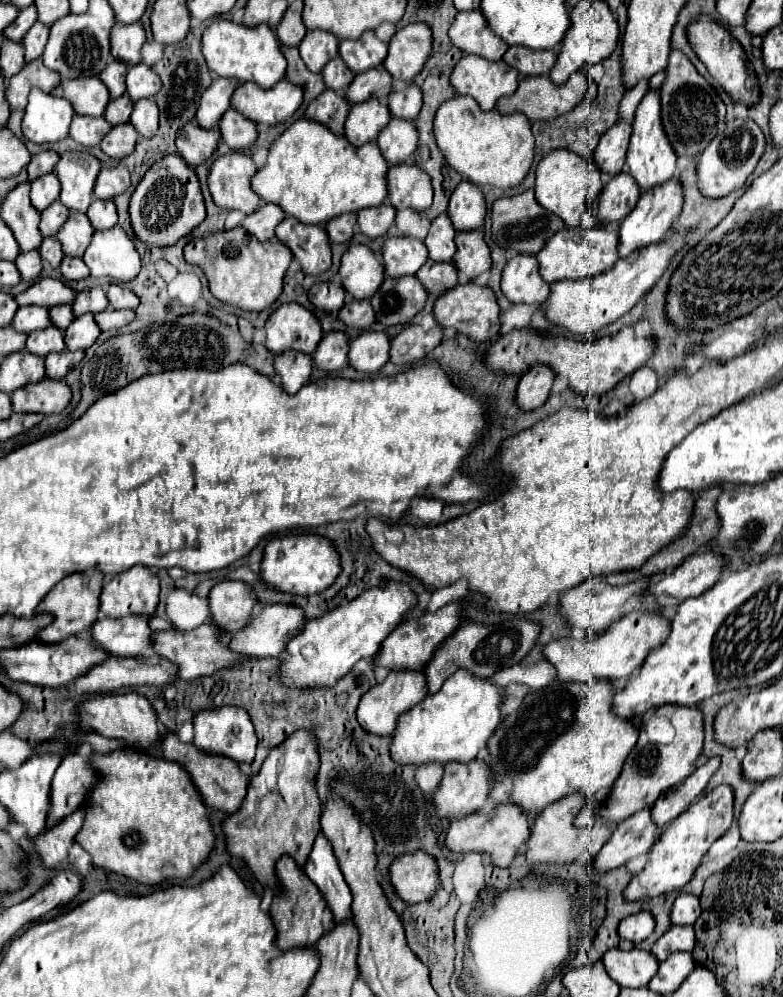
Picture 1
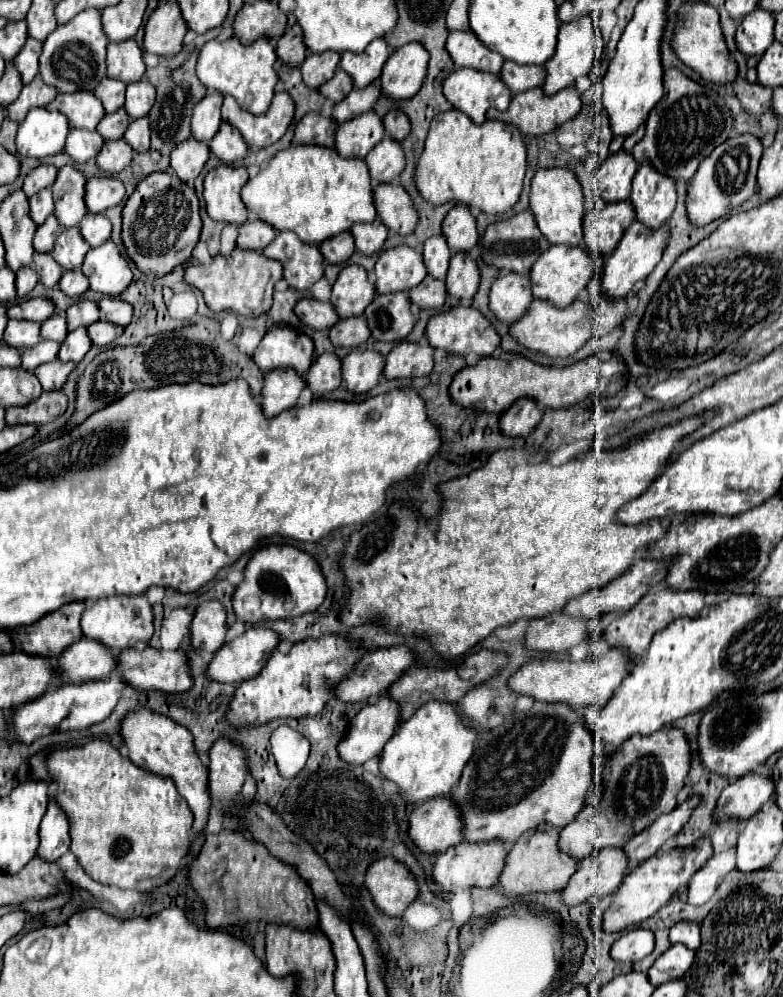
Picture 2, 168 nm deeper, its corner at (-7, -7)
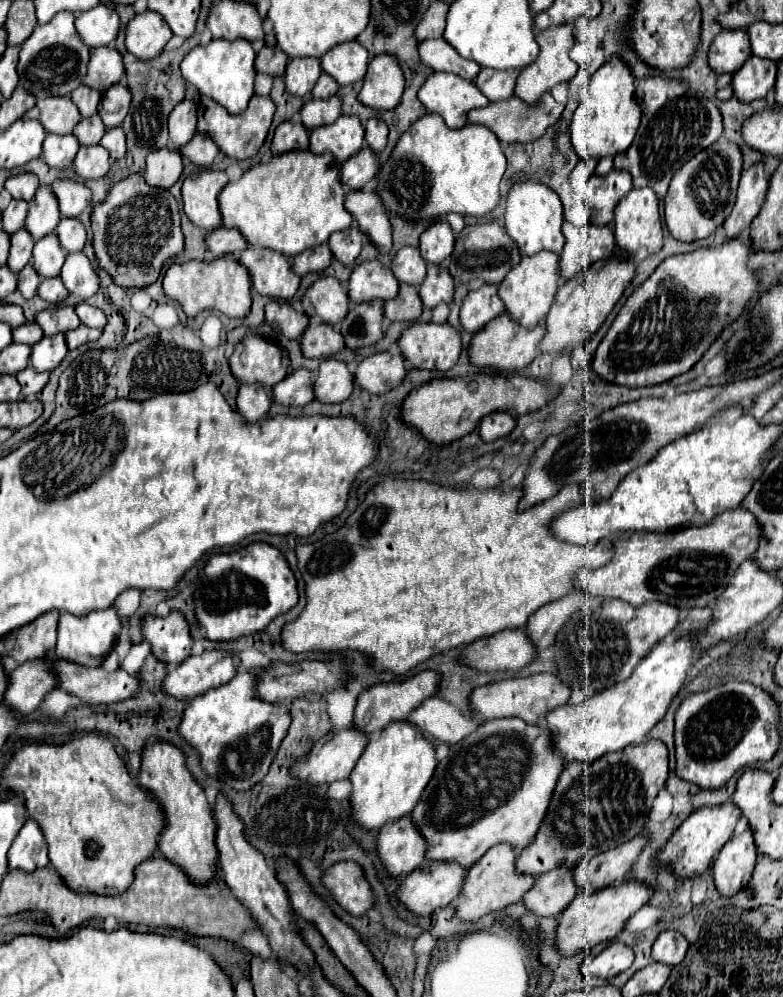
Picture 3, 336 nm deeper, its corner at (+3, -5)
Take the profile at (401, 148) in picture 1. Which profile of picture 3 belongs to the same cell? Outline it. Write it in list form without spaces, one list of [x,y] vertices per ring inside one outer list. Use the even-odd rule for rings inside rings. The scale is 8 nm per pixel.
[[[364,146],[358,154],[348,158],[344,166],[340,166],[340,178],[342,184],[352,190],[362,190],[366,182],[370,182],[378,172],[376,154],[368,152],[368,146]]]

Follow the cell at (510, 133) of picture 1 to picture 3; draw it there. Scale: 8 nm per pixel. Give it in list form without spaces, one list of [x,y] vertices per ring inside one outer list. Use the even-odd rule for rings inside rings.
[[[424,114],[416,120],[408,132],[402,134],[398,140],[390,160],[380,168],[376,182],[376,192],[380,194],[388,212],[394,212],[410,222],[420,222],[424,218],[438,218],[448,212],[458,212],[462,216],[484,216],[496,208],[500,200],[500,180],[506,172],[506,156],[496,140],[496,134],[490,128],[478,124],[466,124],[464,128],[452,130],[444,124],[438,114]]]

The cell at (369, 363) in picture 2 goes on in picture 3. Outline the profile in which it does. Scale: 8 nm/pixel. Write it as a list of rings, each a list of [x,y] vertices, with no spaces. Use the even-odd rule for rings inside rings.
[[[336,358],[324,360],[316,372],[314,390],[320,402],[328,402],[328,404],[344,402],[354,390],[352,370],[342,360]]]

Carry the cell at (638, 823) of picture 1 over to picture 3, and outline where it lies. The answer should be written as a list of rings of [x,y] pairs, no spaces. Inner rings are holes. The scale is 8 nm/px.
[[[560,866],[538,876],[534,888],[522,898],[526,908],[538,916],[558,916],[578,892],[572,872],[574,868]]]

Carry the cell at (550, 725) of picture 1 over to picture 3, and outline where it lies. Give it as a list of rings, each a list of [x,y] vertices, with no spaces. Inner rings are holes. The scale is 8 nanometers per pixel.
[[[496,718],[482,722],[470,736],[450,746],[448,756],[436,766],[436,772],[412,810],[412,820],[426,838],[428,860],[454,860],[470,868],[492,846],[510,842],[518,852],[534,840],[552,802],[552,792],[564,764],[552,748],[552,732],[546,726],[528,724],[520,718]]]

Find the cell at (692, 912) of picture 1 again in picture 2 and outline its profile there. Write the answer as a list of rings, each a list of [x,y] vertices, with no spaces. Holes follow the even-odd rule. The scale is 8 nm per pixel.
[[[678,922],[670,928],[670,944],[684,944],[690,950],[700,946],[700,926],[696,922]]]

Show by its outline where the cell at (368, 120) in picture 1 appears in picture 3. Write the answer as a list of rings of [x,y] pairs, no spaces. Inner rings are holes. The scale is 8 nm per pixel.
[[[340,116],[334,124],[310,132],[310,150],[314,154],[332,152],[338,162],[348,160],[364,146],[364,126],[358,116]]]

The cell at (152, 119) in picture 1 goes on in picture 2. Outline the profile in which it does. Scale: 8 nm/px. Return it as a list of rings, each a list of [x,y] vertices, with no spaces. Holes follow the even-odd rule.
[[[138,118],[128,124],[128,130],[124,134],[124,140],[136,150],[136,152],[148,152],[150,148],[150,124],[146,118]]]

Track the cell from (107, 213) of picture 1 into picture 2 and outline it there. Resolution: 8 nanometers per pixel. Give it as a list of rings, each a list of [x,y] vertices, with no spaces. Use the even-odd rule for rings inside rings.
[[[86,214],[80,222],[80,234],[90,244],[90,248],[96,248],[104,244],[110,238],[112,224],[104,214]]]

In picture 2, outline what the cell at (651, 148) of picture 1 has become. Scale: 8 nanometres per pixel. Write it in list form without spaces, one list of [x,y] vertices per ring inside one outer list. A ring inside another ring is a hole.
[[[640,166],[632,182],[630,202],[636,212],[636,220],[646,228],[656,230],[664,226],[676,206],[676,182],[662,178],[650,166]]]

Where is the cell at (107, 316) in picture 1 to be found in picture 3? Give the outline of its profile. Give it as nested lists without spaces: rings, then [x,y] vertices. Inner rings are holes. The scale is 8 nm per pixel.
[[[80,324],[78,328],[66,332],[66,344],[68,344],[70,350],[74,350],[74,348],[78,348],[82,344],[88,344],[88,342],[98,340],[102,336],[102,332],[104,332],[102,328],[88,328],[88,326]]]

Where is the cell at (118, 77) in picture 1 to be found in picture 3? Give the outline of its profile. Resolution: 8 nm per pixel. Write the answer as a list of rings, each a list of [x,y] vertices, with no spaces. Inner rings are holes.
[[[84,84],[84,86],[80,86],[80,88],[76,88],[72,92],[72,100],[78,106],[82,118],[90,118],[90,116],[94,116],[98,112],[98,104],[102,100],[102,92],[96,90],[96,88],[88,88]]]

